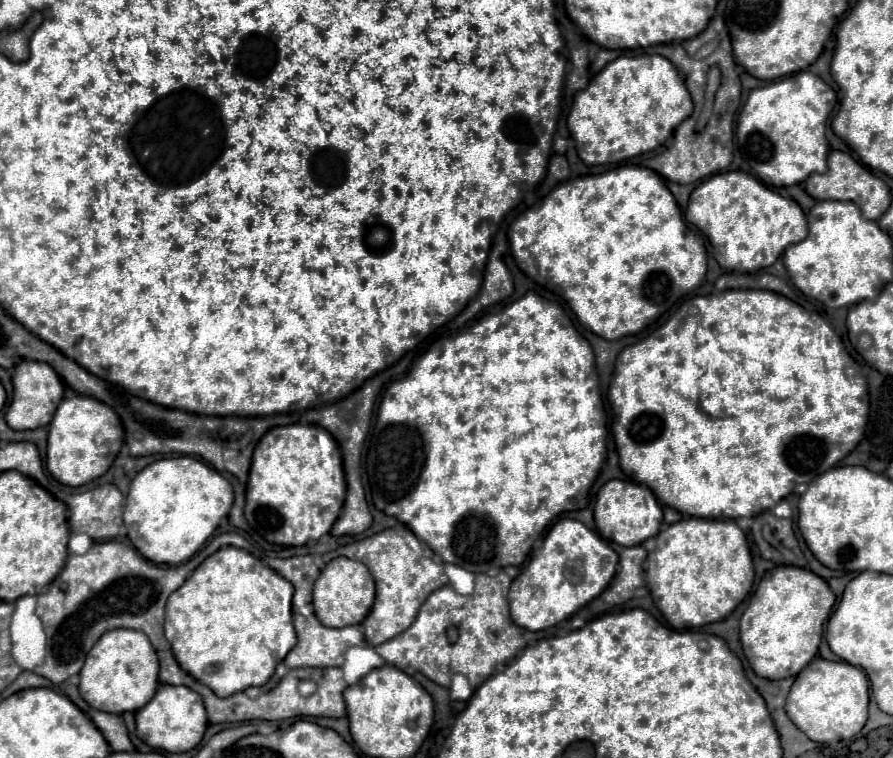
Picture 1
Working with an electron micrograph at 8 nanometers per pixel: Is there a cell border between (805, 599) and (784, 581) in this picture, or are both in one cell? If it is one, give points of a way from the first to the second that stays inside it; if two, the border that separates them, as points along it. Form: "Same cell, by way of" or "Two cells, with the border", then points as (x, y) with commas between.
Same cell, by way of (798, 588)

